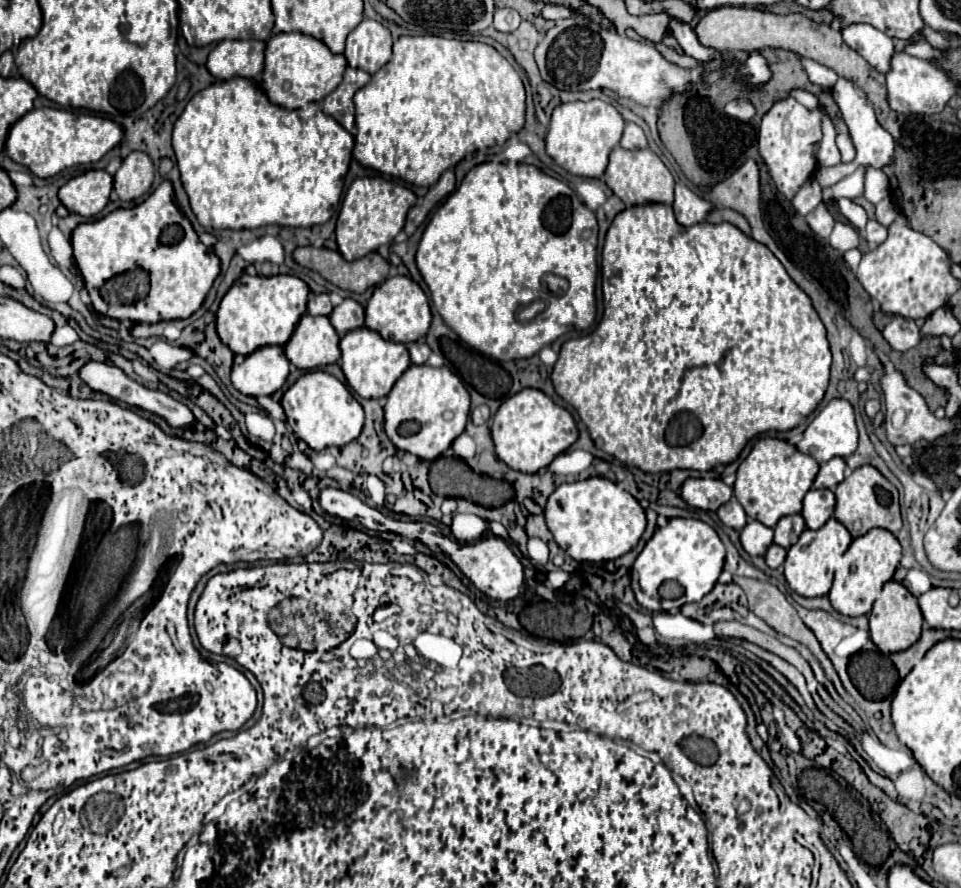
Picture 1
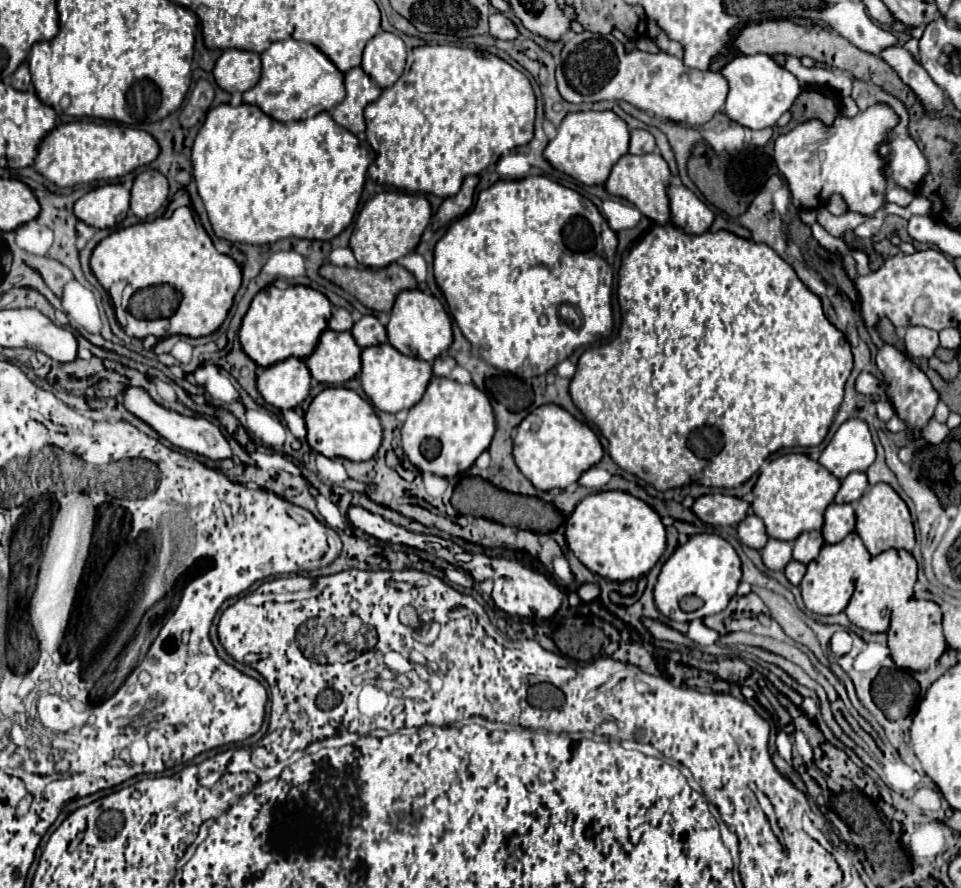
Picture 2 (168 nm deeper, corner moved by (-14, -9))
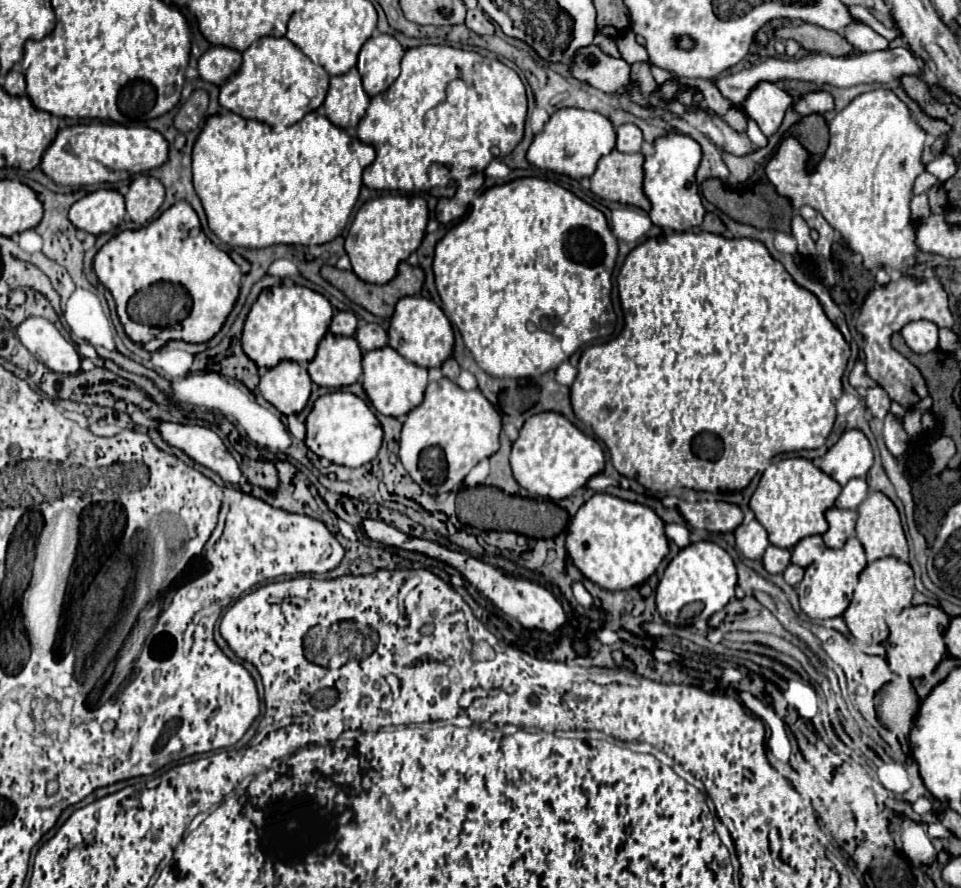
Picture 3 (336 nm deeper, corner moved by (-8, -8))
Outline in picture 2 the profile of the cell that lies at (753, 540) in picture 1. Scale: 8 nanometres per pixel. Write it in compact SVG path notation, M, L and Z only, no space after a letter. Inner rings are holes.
M771 538L767 542L767 546L761 550L761 556L769 570L773 570L773 572L783 570L791 562L791 544Z

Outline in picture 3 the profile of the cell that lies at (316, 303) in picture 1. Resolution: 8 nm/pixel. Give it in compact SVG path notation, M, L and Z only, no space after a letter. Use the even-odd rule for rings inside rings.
M337 311L331 319L331 327L329 331L335 333L335 335L353 335L353 331L357 329L357 317L353 313L347 313L347 311Z

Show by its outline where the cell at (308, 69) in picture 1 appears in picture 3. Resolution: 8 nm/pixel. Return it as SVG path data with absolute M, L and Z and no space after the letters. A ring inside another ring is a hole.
M261 37L243 53L241 69L233 77L229 77L229 81L221 87L219 103L225 109L229 109L245 119L257 119L267 125L279 125L279 123L293 125L293 123L301 121L307 113L317 111L323 105L327 89L329 89L327 71L321 65L313 63L295 43L291 43L287 37L279 37L279 39L277 37Z

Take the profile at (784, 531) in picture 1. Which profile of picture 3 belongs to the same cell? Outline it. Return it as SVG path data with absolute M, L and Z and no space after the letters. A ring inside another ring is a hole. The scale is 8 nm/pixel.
M809 535L801 539L793 549L791 549L791 563L799 567L807 567L817 559L817 555L823 551L823 539L821 535Z

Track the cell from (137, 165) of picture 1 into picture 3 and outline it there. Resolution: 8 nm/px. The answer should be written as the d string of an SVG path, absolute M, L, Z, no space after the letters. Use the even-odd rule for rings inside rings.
M139 175L133 179L129 185L129 191L125 195L125 205L127 205L127 215L143 225L151 221L151 217L157 213L165 199L165 189L159 179L149 177L149 175Z

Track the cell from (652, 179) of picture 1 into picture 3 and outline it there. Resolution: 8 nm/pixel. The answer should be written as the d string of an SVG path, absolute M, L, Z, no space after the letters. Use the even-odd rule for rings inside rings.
M613 149L609 155L601 157L597 171L591 177L591 191L601 199L635 205L649 213L651 203L643 193L643 163L645 155L641 153L627 155Z

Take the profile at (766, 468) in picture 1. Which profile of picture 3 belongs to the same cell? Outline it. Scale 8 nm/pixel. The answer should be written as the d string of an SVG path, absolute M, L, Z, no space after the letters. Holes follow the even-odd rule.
M789 457L777 463L771 463L749 501L755 519L767 529L769 541L777 547L791 549L799 539L809 535L821 535L827 531L825 511L833 507L841 485L829 475L825 475L819 467L815 467L809 459Z

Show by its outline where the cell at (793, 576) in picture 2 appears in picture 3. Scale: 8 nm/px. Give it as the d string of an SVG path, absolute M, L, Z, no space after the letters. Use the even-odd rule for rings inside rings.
M789 565L787 569L785 569L785 573L783 573L783 577L785 577L785 581L789 583L789 585L797 585L797 583L801 583L801 579L803 579L803 569L801 567L797 567L797 565Z

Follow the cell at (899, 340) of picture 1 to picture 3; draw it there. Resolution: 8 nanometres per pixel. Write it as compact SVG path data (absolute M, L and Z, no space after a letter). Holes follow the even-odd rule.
M913 321L901 331L905 343L915 353L929 353L937 349L937 325L929 321Z

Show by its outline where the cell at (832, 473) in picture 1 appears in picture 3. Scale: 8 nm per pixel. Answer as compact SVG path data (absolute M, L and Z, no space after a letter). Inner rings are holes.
M849 479L849 483L841 489L841 495L837 497L835 507L839 507L839 509L857 509L865 497L867 497L865 479Z

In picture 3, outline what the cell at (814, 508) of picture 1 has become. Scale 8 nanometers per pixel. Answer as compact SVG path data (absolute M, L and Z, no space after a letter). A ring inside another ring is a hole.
M831 507L827 511L829 529L823 533L825 545L831 547L831 549L843 547L843 543L855 533L855 521L857 521L857 513L855 511Z

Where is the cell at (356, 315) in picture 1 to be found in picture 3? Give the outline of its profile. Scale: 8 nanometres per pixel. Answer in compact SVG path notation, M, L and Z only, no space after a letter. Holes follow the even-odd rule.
M365 323L357 327L355 339L361 351L371 351L371 349L379 349L387 345L387 331L375 323Z

